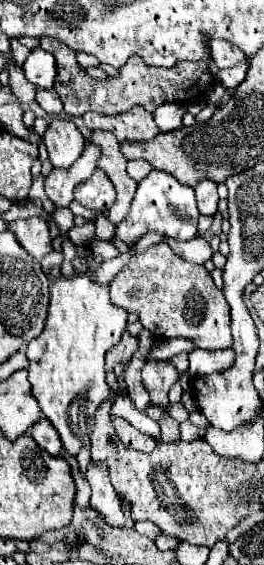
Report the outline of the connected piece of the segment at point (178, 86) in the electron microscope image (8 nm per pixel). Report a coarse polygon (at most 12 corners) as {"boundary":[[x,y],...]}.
{"boundary":[[41,37],[57,61],[55,91],[69,117],[205,97],[205,63],[147,67],[131,57],[95,81],[75,51]]}

